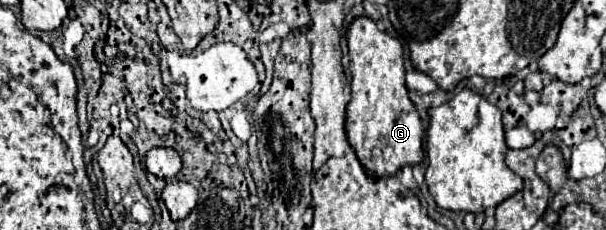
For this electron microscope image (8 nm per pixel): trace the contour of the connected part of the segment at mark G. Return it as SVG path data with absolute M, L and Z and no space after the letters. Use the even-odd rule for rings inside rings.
M359 17L347 31L351 101L347 103L345 131L359 163L373 179L395 175L405 165L423 161L423 125L405 87L403 47L395 37L379 31L377 25Z

